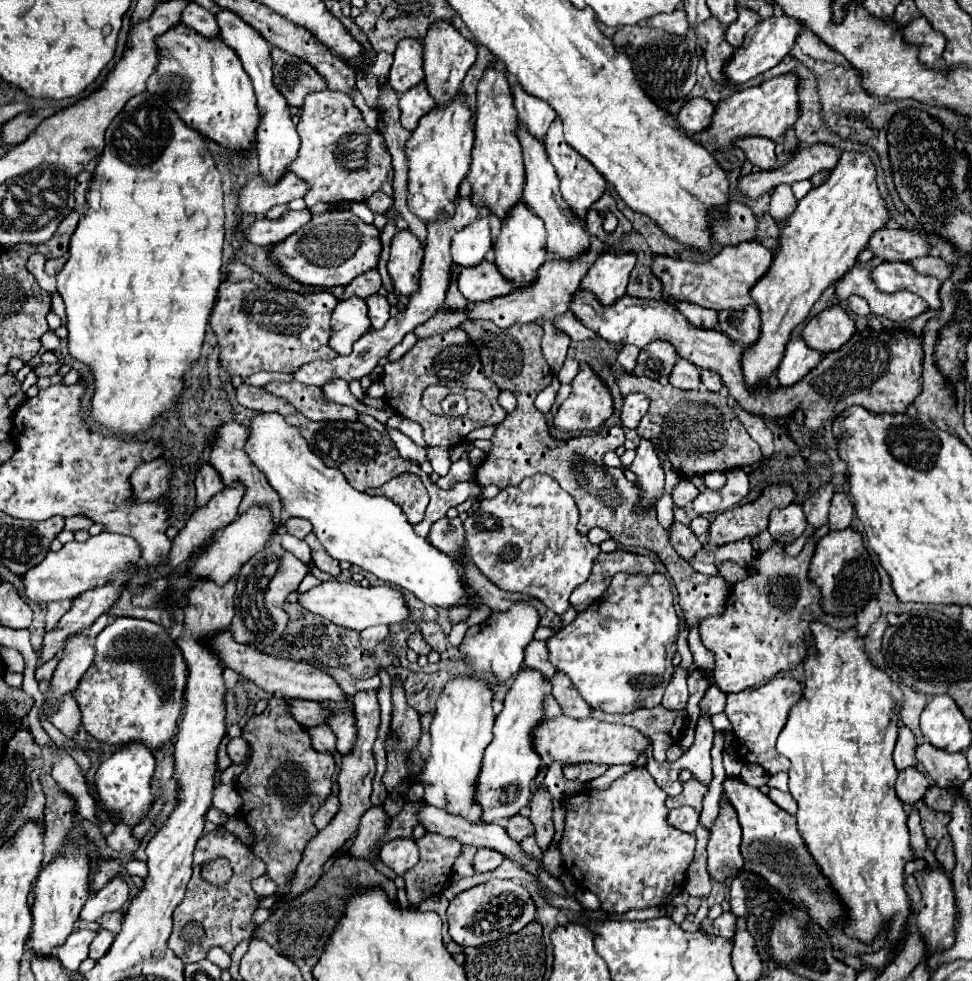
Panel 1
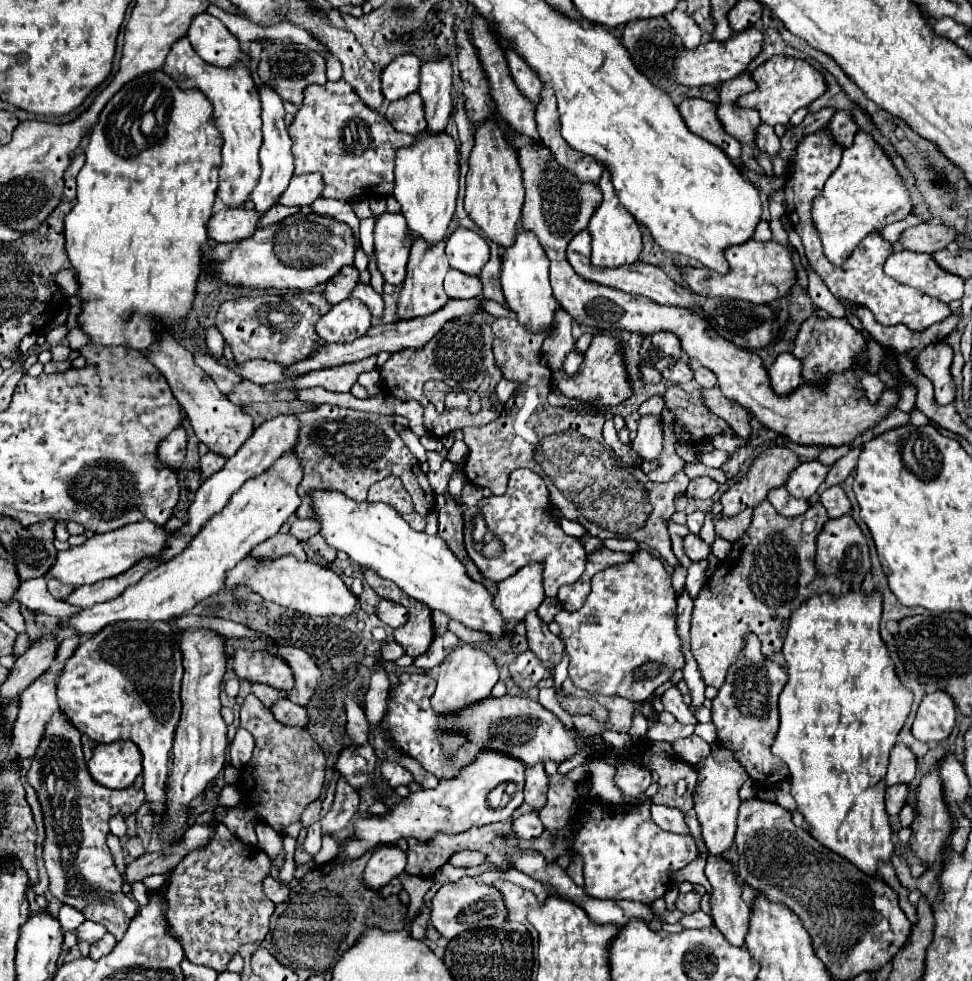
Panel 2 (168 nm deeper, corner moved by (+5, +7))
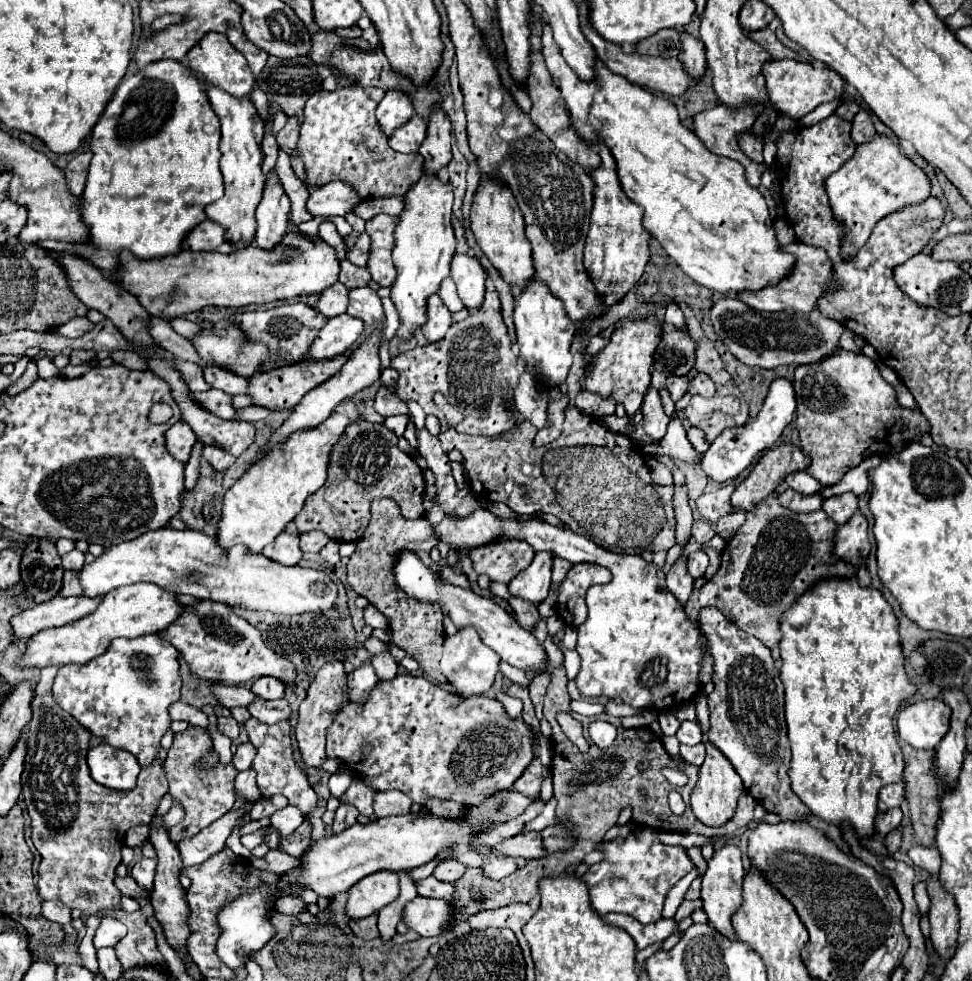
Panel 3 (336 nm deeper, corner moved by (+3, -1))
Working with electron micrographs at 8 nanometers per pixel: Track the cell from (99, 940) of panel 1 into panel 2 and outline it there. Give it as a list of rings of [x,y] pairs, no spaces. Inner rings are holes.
[[[105,933],[105,937],[101,941],[97,941],[97,943],[91,945],[91,959],[101,959],[103,955],[111,953],[111,949],[115,947],[115,943],[117,943],[115,937],[111,933]]]

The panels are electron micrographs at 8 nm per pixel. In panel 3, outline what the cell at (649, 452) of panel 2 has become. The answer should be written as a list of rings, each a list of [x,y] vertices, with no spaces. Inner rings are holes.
[[[649,387],[645,397],[643,397],[643,405],[641,405],[641,413],[643,413],[643,429],[649,437],[653,439],[661,439],[667,431],[667,423],[669,417],[663,409],[661,403],[661,395],[657,387]]]

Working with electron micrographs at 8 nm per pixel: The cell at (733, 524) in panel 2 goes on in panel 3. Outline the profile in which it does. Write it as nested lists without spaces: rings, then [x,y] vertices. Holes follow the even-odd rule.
[[[733,511],[733,513],[729,513],[729,515],[725,515],[717,521],[717,533],[723,539],[731,539],[743,523],[745,523],[745,513],[743,511]]]

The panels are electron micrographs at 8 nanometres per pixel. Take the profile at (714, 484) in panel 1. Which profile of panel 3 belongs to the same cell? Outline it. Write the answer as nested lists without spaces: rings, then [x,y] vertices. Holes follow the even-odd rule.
[[[775,379],[769,387],[769,395],[765,397],[765,403],[761,407],[761,411],[757,413],[755,419],[747,421],[741,427],[731,427],[725,429],[725,433],[721,433],[707,449],[707,453],[701,459],[701,467],[707,473],[709,479],[717,481],[717,483],[725,483],[729,479],[735,479],[737,475],[741,475],[751,461],[765,449],[769,449],[779,435],[783,433],[783,429],[791,423],[795,413],[795,391],[791,381],[787,379]]]

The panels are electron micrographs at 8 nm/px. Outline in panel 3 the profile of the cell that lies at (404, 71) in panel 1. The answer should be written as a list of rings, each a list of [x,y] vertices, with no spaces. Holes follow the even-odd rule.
[[[387,91],[377,107],[377,121],[385,137],[391,137],[395,129],[405,125],[413,117],[415,109],[411,99],[399,91]]]

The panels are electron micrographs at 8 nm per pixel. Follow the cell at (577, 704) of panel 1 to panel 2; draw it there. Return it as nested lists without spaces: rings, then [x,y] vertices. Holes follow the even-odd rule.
[[[535,611],[527,613],[525,627],[529,649],[543,661],[547,671],[553,673],[563,659],[563,641],[547,629],[547,623],[543,623]]]

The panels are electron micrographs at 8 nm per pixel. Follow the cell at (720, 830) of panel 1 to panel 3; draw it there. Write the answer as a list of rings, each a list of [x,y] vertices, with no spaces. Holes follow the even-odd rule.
[[[705,743],[705,749],[707,749],[707,755],[703,765],[699,767],[699,781],[691,793],[691,809],[701,823],[715,827],[715,825],[727,823],[733,817],[737,809],[737,799],[743,793],[743,783],[739,781],[739,775],[735,773],[735,769],[731,769],[731,763],[727,761],[727,757],[723,757],[723,753],[715,749],[715,745]]]

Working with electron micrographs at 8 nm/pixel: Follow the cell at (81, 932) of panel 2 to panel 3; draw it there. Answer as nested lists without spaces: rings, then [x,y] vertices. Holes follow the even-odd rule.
[[[107,917],[95,931],[93,943],[95,947],[115,947],[127,933],[127,927],[121,921],[115,921],[113,917]]]

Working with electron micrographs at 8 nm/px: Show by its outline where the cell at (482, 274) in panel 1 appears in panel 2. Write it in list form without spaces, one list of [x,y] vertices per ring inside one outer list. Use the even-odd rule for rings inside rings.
[[[449,269],[445,277],[445,293],[453,299],[469,299],[477,297],[483,291],[483,283],[479,277],[461,273],[457,269]]]

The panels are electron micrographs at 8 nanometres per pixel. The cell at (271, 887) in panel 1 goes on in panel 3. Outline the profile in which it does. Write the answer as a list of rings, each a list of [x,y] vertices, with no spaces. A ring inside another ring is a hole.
[[[283,897],[277,901],[277,909],[285,915],[299,915],[299,913],[307,911],[307,905],[299,897]]]

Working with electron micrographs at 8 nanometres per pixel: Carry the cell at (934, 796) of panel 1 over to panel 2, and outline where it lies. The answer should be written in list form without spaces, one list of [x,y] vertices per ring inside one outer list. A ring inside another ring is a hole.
[[[907,803],[897,815],[897,819],[893,819],[893,831],[897,833],[901,827],[909,827],[909,825],[913,825],[913,805]]]

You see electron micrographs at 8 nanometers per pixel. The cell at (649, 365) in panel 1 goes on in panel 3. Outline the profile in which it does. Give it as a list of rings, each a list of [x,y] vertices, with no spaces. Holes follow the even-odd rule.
[[[685,329],[663,333],[653,367],[665,375],[687,375],[695,365],[697,341]]]

